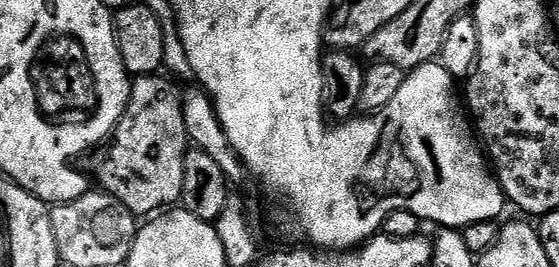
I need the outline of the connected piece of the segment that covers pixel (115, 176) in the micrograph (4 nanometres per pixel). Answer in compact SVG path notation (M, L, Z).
M146 74L133 81L128 106L110 139L108 159L100 170L103 193L113 194L137 216L152 216L179 203L182 192L182 168L190 141L183 120L181 87L164 77Z

